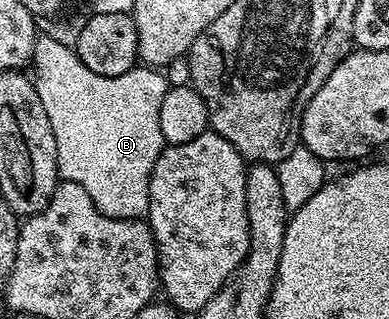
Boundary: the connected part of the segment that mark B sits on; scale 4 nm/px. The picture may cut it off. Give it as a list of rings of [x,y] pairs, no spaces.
[[[41,35],[35,43],[31,76],[39,91],[43,111],[47,111],[47,119],[51,119],[51,131],[55,131],[60,180],[79,183],[103,215],[132,221],[144,218],[149,211],[151,171],[166,146],[162,128],[159,127],[160,108],[165,93],[171,88],[166,74],[153,67],[134,67],[114,77],[95,75],[91,67],[77,59],[76,48],[69,46],[68,49],[63,42]]]

